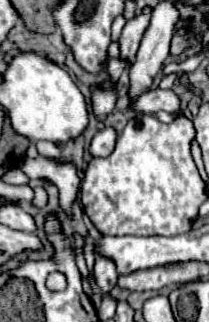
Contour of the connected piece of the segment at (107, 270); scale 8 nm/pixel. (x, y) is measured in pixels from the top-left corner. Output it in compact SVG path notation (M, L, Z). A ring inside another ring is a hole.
M95 259L95 267L93 267L93 275L95 275L95 283L103 293L109 293L115 285L117 285L117 271L115 265L109 259Z

